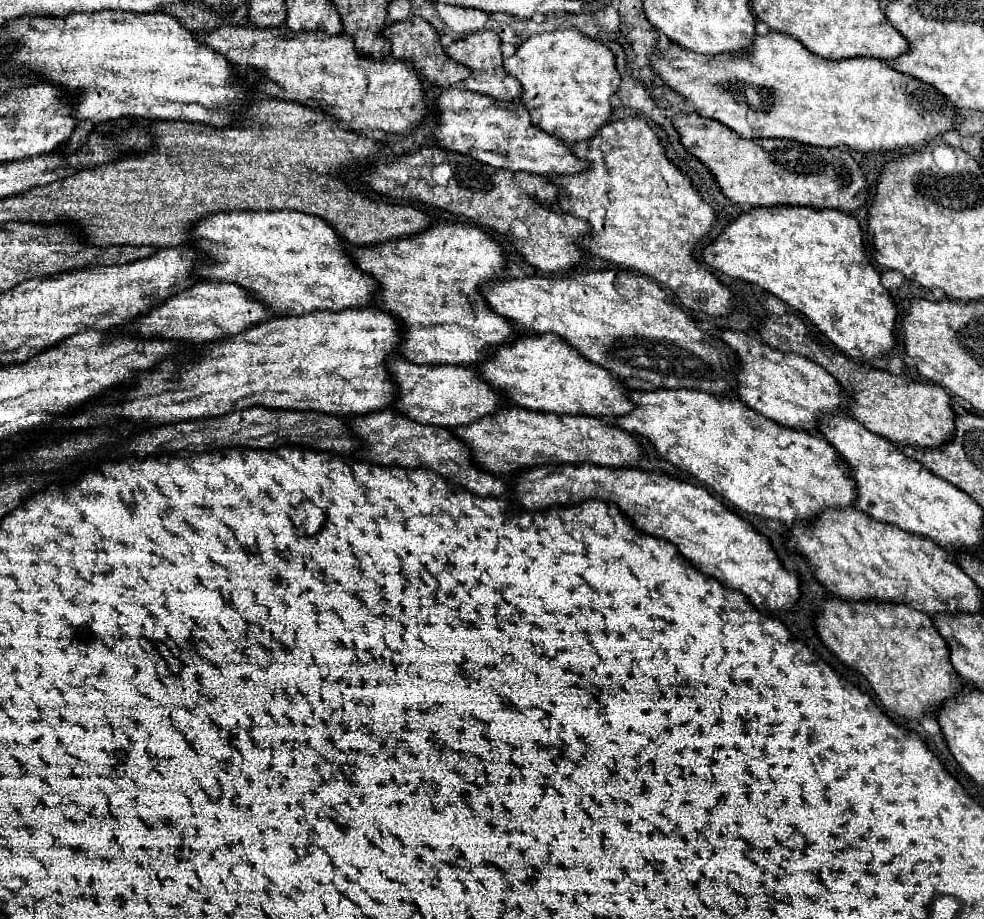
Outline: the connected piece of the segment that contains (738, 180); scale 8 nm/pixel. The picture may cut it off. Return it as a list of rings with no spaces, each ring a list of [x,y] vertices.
[[[695,112],[675,116],[673,124],[685,148],[711,168],[723,194],[737,204],[753,208],[787,204],[853,212],[869,198],[869,182],[847,150],[817,148],[773,138],[741,138],[725,124]]]

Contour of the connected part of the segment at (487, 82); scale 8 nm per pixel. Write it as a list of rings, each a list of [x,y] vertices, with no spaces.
[[[481,30],[481,32],[475,32],[475,34],[469,34],[461,40],[455,40],[451,46],[447,46],[447,54],[459,62],[459,64],[465,64],[467,68],[471,68],[471,76],[465,80],[465,88],[471,90],[471,92],[479,92],[479,94],[487,94],[487,96],[493,96],[497,100],[517,100],[521,98],[521,92],[523,92],[523,86],[521,82],[511,76],[505,68],[503,68],[503,54],[501,54],[501,38],[497,36],[497,32],[493,30]]]

